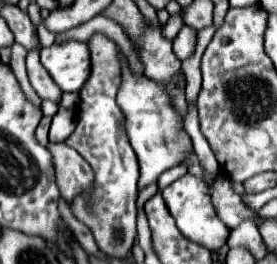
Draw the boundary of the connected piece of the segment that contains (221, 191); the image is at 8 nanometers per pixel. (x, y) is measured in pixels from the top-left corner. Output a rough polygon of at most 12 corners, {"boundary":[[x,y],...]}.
{"boundary":[[218,173],[212,203],[228,229],[236,229],[242,219],[256,223],[252,213],[230,189],[230,179]]}

